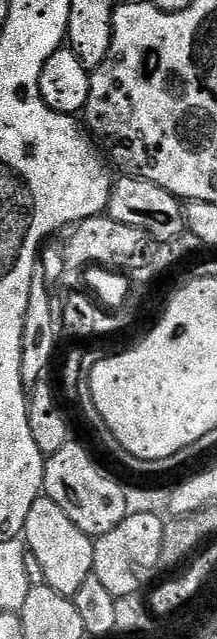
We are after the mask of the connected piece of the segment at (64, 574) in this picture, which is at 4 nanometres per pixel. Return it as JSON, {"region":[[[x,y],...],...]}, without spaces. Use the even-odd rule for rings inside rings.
{"region":[[[40,496],[32,509],[28,511],[28,520],[24,531],[24,542],[28,550],[36,556],[43,569],[45,585],[52,587],[56,592],[72,596],[88,580],[94,572],[94,544],[95,539],[89,538],[68,516],[60,504],[51,498]]]}

